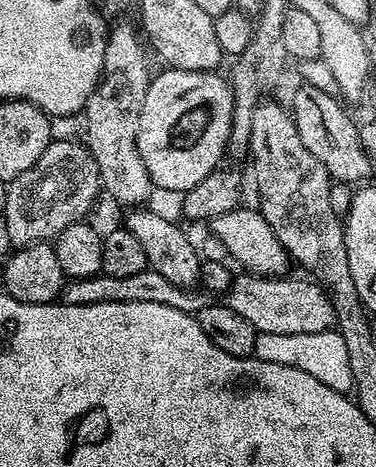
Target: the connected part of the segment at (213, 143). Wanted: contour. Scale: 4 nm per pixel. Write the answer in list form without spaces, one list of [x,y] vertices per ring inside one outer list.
[[[166,67],[152,77],[139,117],[138,150],[152,183],[165,192],[183,194],[191,186],[199,186],[207,174],[218,171],[221,159],[227,156],[229,136],[232,134],[232,86],[220,71],[192,72]]]

